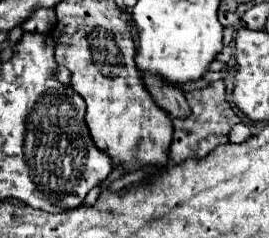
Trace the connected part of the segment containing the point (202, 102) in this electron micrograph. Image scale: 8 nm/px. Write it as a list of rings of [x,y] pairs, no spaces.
[[[224,81],[212,83],[212,87],[206,89],[194,89],[186,93],[186,99],[190,103],[192,115],[188,119],[174,121],[174,141],[170,147],[170,161],[172,163],[182,163],[188,157],[202,159],[206,157],[212,149],[216,149],[222,143],[228,143],[228,133],[230,129],[240,123],[240,117],[234,113],[232,105],[226,99],[226,85]]]

